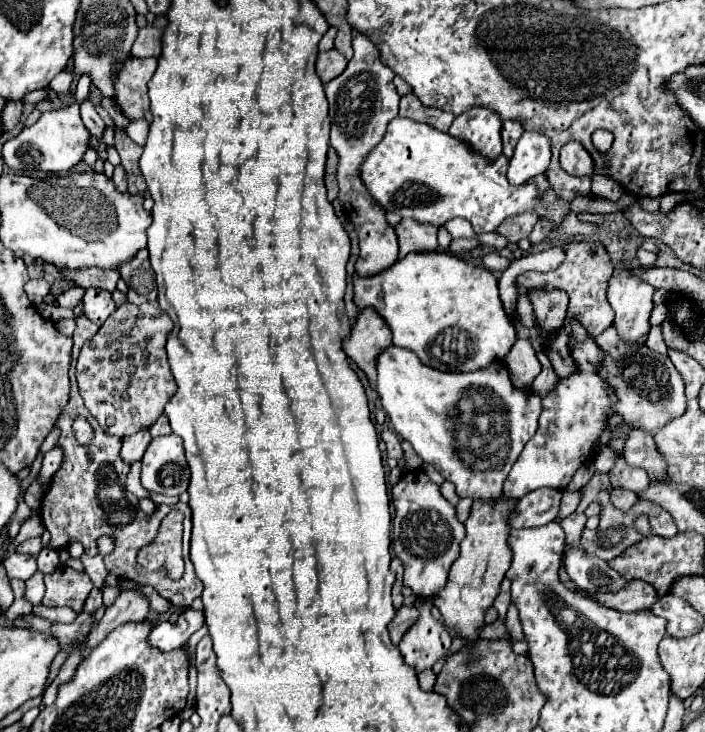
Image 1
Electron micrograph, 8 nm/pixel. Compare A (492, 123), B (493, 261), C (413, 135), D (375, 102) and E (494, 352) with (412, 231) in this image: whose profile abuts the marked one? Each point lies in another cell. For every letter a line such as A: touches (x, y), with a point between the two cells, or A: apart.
A: apart
B: apart
C: touches (420, 221)
D: touches (397, 241)
E: touches (418, 251)

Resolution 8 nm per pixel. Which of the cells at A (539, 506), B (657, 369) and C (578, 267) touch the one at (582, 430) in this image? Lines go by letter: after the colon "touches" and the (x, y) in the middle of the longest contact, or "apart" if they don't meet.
A: touches (539, 488)
B: touches (599, 375)
C: touches (582, 327)

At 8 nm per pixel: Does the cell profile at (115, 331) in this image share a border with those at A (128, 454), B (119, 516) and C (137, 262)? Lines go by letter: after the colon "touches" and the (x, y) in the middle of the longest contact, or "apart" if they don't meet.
A: touches (135, 433)
B: touches (82, 397)
C: touches (141, 303)

